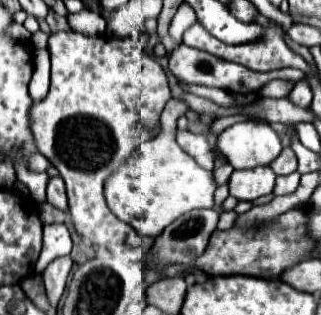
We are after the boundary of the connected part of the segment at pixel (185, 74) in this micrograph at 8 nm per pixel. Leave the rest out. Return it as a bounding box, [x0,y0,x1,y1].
[168,44,304,94]

